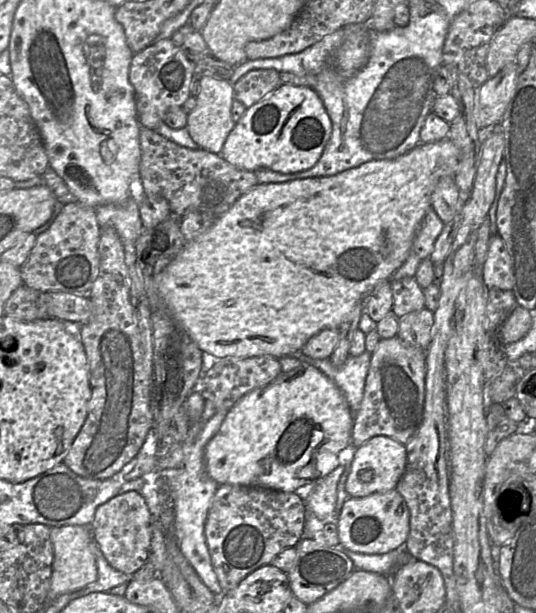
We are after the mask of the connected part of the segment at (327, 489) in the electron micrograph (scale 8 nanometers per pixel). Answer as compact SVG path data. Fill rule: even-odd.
M338 465L330 474L313 485L301 486L294 491L298 494L303 492L303 500L311 515L323 520L335 509L338 482L344 471L344 465Z

